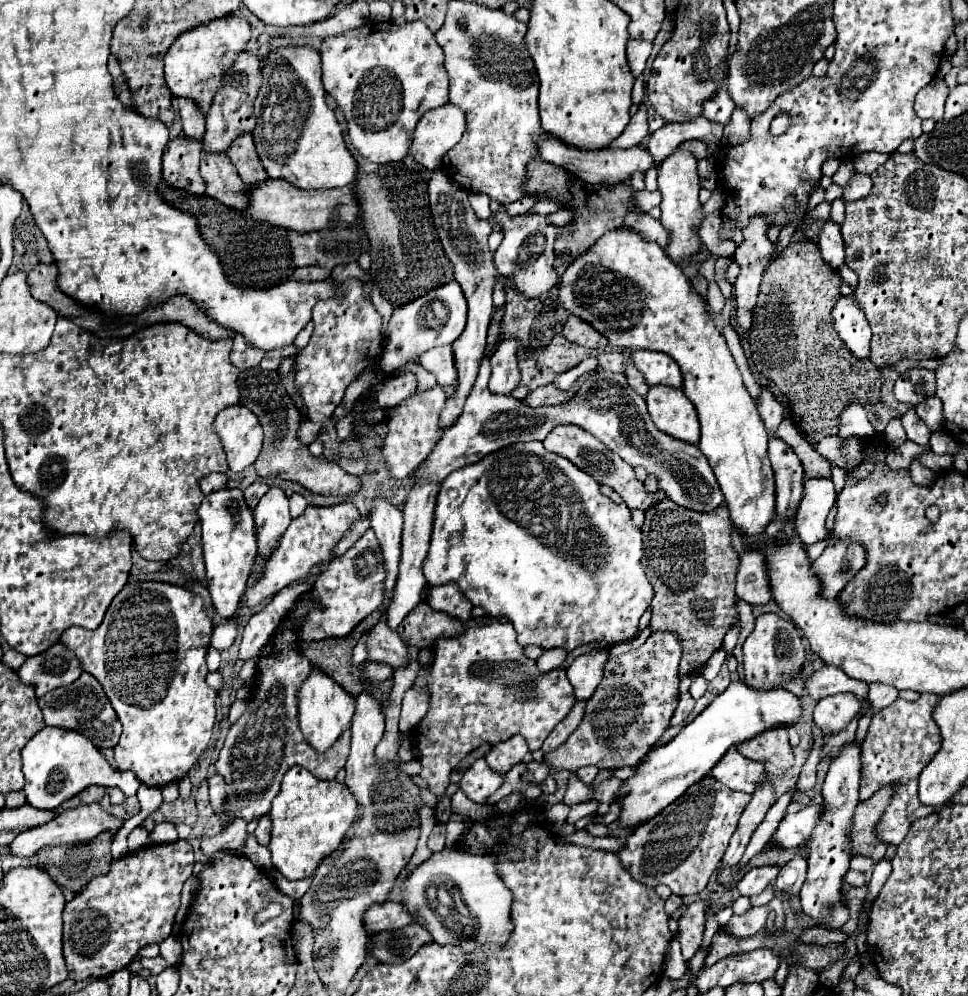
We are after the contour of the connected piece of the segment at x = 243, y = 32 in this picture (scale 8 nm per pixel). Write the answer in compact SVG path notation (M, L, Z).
M224 16L210 20L206 24L188 28L174 40L164 56L164 72L166 84L174 96L186 96L198 102L202 112L208 112L210 100L216 88L222 82L222 74L234 62L234 56L246 50L246 42L250 40L250 24L240 16Z

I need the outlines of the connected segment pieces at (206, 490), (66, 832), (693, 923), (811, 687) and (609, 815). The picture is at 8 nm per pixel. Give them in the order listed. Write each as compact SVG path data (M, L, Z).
M210 474L200 480L200 490L202 494L210 494L216 490L222 490L226 486L226 476L224 474Z
M100 804L78 806L78 808L74 808L74 810L62 812L58 818L54 818L54 820L48 822L48 824L42 824L42 826L38 826L38 828L28 828L28 830L20 832L20 834L12 840L12 844L10 844L10 854L12 854L12 856L18 856L18 858L30 858L30 856L34 856L34 854L36 854L40 848L44 848L44 846L86 842L86 840L98 836L98 834L104 832L104 830L116 834L112 814L108 814L106 810L102 810Z
M694 902L688 906L688 910L682 914L678 922L681 952L686 961L690 960L702 946L704 910L706 906L702 902Z
M824 664L820 670L808 674L804 680L804 686L812 700L820 700L822 696L832 696L838 692L854 692L860 700L868 696L866 682L854 680L830 664Z
M613 802L612 804L610 804L609 811L602 818L599 818L599 820L595 821L595 823L600 823L608 826L612 822L617 820L620 815L619 813L621 813L621 807L619 803Z

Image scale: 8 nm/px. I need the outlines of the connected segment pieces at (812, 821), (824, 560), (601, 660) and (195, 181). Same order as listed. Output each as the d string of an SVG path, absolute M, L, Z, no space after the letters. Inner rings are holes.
M812 804L794 814L786 814L770 842L778 844L782 848L806 844L812 838L812 830L814 830L816 822L822 816L824 816L824 804Z
M834 542L830 544L822 556L812 562L812 570L820 580L820 596L836 598L840 590L852 580L852 576L864 564L864 548L860 544L850 542Z
M590 650L582 656L578 656L568 668L566 668L566 676L570 680L570 684L574 686L574 694L576 700L584 700L590 698L594 694L594 690L598 688L602 674L604 674L604 666L608 662L608 650Z
M176 136L164 156L162 156L162 178L174 188L186 190L190 194L204 194L204 180L198 172L200 148L198 140L186 140L186 136Z

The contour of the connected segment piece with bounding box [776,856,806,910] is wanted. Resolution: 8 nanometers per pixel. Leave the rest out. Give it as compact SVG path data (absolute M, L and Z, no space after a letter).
M796 856L792 858L782 870L780 874L776 876L776 886L778 890L784 890L784 892L790 892L790 900L792 902L792 908L794 910L800 910L800 902L798 902L798 892L802 888L802 882L806 878L806 858L804 856Z

